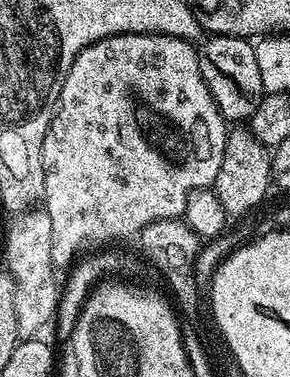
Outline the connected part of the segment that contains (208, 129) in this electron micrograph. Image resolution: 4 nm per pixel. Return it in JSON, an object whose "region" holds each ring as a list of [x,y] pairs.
{"region":[[[119,33],[117,37],[107,37],[88,45],[77,55],[66,79],[62,83],[56,113],[42,147],[42,167],[44,168],[44,195],[42,208],[50,215],[50,259],[58,271],[68,271],[76,264],[85,251],[112,247],[123,237],[135,238],[152,221],[179,218],[188,203],[188,197],[196,189],[215,186],[218,167],[222,167],[224,145],[228,141],[229,130],[224,129],[226,118],[220,112],[205,70],[200,64],[198,49],[191,41],[183,41],[165,33]]]}

